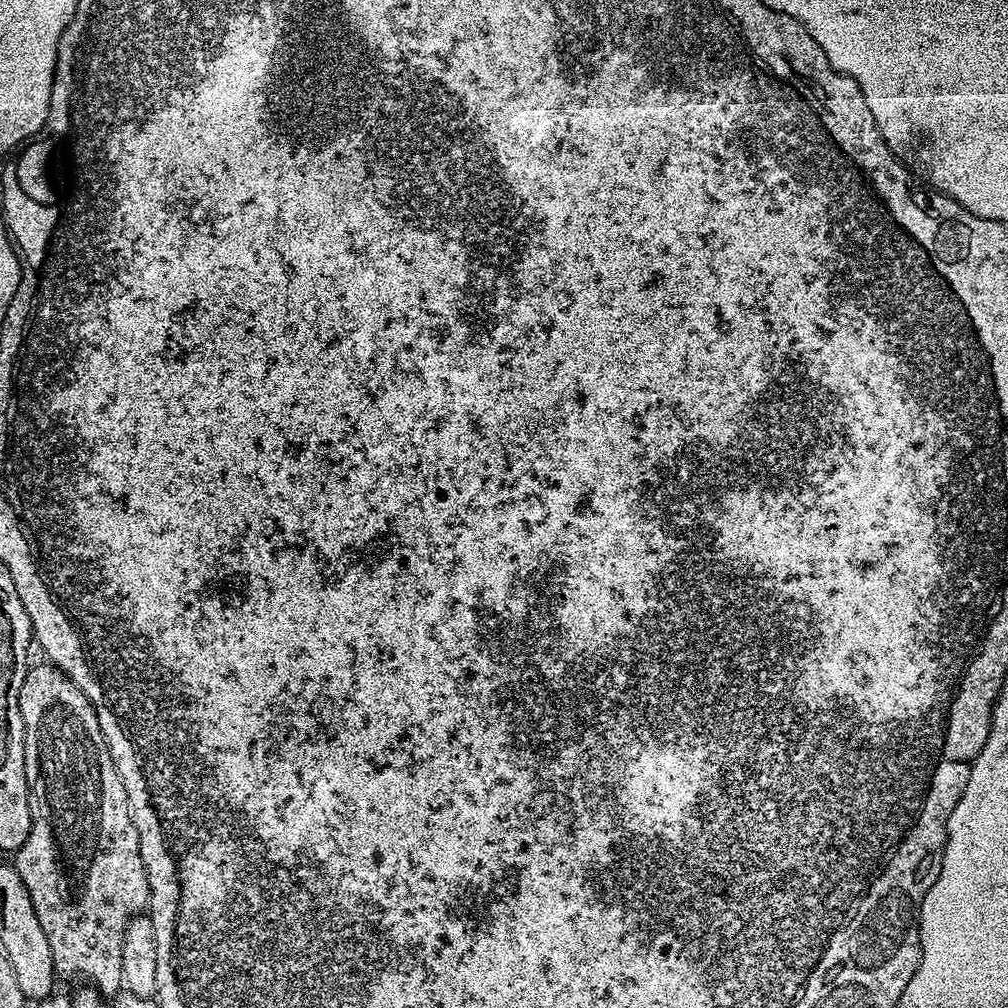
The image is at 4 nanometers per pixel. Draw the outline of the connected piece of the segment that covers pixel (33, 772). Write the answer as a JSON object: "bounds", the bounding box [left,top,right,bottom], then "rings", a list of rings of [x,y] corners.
{"bounds":[14,662,149,997],"rings":[[[43,662],[33,663],[24,675],[22,690],[18,690],[18,710],[22,714],[24,727],[24,765],[26,766],[26,782],[28,783],[28,801],[30,802],[30,834],[26,842],[14,854],[14,863],[18,874],[22,874],[22,882],[26,882],[26,890],[30,890],[30,902],[34,902],[34,914],[38,914],[38,922],[42,922],[42,930],[50,941],[50,954],[54,954],[54,970],[57,977],[72,980],[75,976],[85,976],[101,996],[115,997],[122,988],[122,946],[126,926],[132,917],[141,915],[149,907],[148,875],[142,862],[138,830],[132,821],[132,811],[128,809],[128,795],[124,789],[122,778],[112,761],[110,750],[106,746],[106,738],[102,734],[102,726],[98,726],[98,714],[94,706],[86,698],[86,694],[69,676],[64,675],[55,664]]]}

